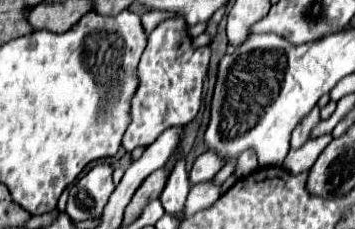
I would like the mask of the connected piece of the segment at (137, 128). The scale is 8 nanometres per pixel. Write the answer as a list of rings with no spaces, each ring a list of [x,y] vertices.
[[[182,17],[162,21],[148,35],[148,45],[138,65],[140,87],[132,99],[132,121],[122,139],[122,147],[128,153],[136,147],[148,147],[162,131],[170,127],[184,127],[196,117],[200,109],[202,81],[208,71],[208,61],[210,47],[192,47],[188,23]]]

